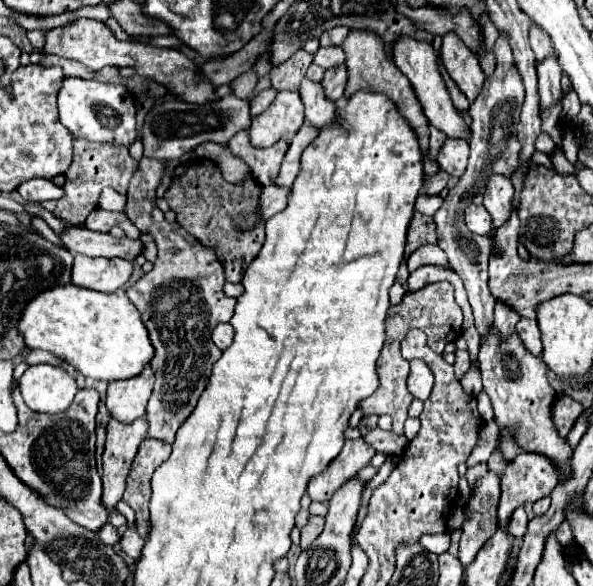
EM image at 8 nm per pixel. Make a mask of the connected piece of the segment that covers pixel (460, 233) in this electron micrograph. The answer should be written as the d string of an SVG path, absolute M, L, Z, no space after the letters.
M500 32L492 52L496 56L496 70L490 78L486 78L482 92L468 108L468 114L472 118L472 124L470 124L472 138L468 140L470 142L468 168L464 176L460 178L460 182L456 184L456 188L450 190L448 196L444 198L442 208L434 214L438 246L446 252L450 266L456 270L456 274L464 282L470 306L474 310L476 328L480 334L486 334L488 326L492 324L492 312L496 304L488 288L488 258L490 258L492 242L488 242L486 236L476 236L468 232L466 226L460 226L462 212L468 204L482 204L482 192L484 192L484 186L490 174L510 176L510 172L514 172L514 164L518 164L518 152L520 152L518 140L514 136L514 128L518 126L522 104L524 104L524 84L522 84L522 76L518 74L518 68L512 56L510 36L506 32Z

